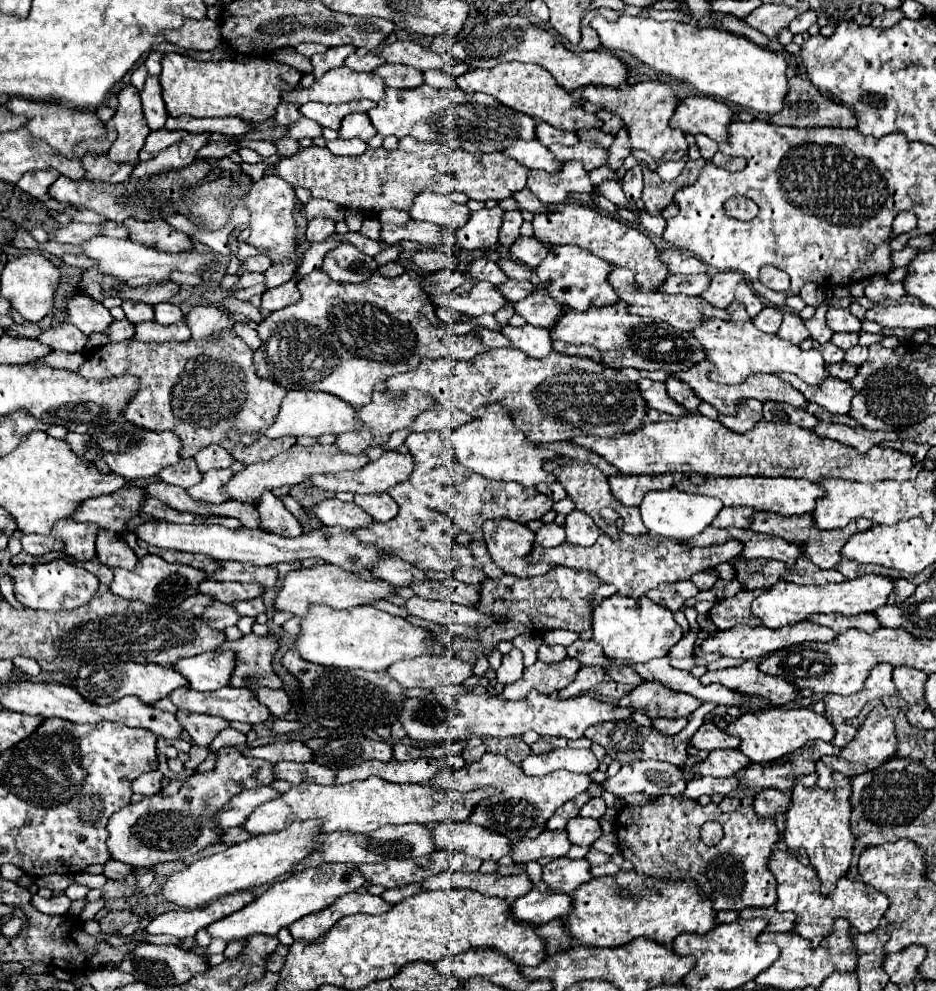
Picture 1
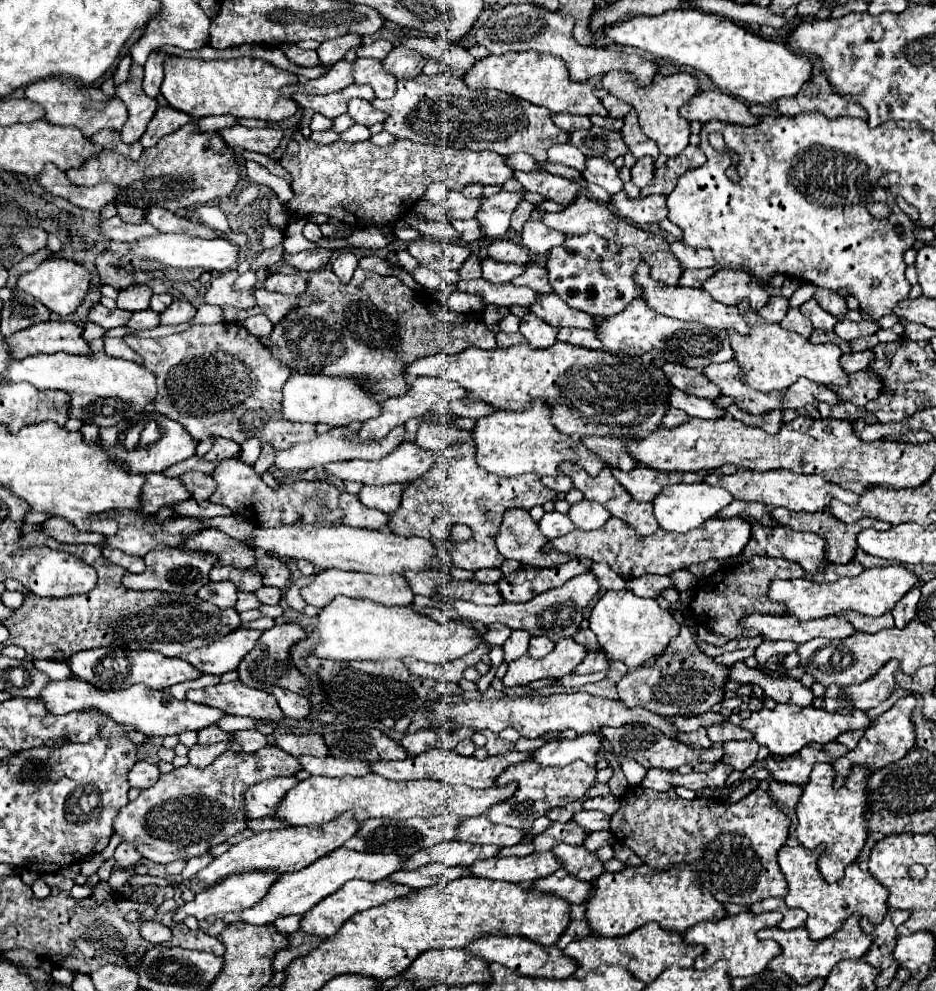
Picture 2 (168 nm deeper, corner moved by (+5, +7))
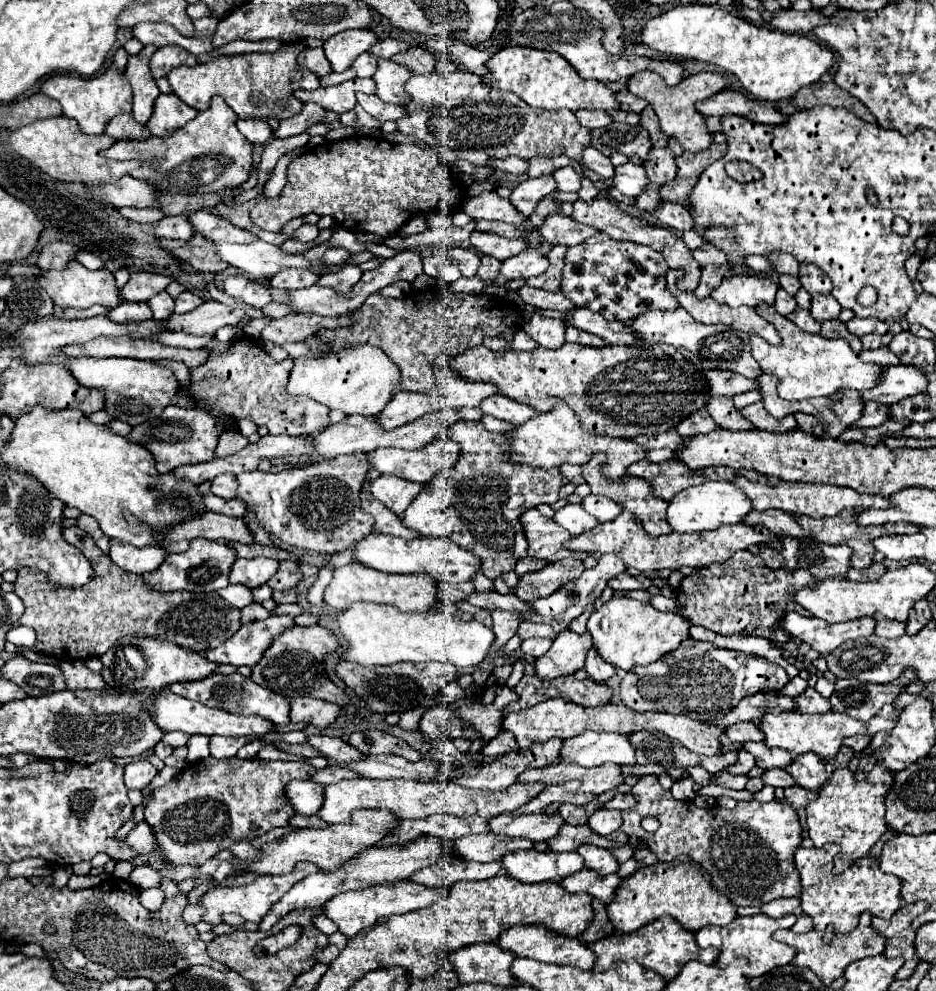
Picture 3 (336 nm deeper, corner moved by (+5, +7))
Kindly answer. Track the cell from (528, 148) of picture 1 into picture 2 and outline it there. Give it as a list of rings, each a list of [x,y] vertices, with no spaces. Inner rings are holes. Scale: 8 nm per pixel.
[[[562,143],[562,145],[556,145],[556,147],[548,149],[548,161],[562,163],[562,165],[574,167],[578,171],[584,169],[584,159],[586,157],[572,143]]]

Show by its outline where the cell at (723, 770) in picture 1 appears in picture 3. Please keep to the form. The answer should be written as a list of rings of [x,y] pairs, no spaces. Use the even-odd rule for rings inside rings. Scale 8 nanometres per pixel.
[[[746,743],[744,749],[756,757],[756,765],[762,769],[774,769],[774,767],[786,769],[794,761],[794,757],[788,751],[772,749],[772,747],[766,747],[764,743]]]

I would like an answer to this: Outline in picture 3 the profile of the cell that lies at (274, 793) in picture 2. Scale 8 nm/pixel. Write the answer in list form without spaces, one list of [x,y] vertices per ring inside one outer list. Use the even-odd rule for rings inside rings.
[[[308,779],[308,781],[290,781],[286,787],[286,797],[292,803],[296,813],[316,815],[322,807],[322,791],[324,785]]]

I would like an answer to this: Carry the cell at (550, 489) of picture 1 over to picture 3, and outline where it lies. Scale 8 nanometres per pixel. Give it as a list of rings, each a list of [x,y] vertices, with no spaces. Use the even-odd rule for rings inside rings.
[[[562,465],[560,471],[564,473],[564,477],[566,477],[570,483],[574,483],[574,485],[584,483],[584,479],[582,479],[582,467],[578,467],[578,465]]]

